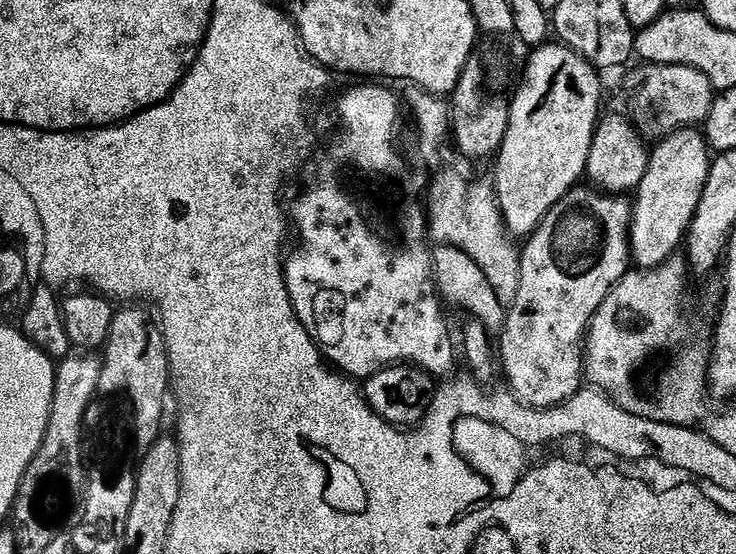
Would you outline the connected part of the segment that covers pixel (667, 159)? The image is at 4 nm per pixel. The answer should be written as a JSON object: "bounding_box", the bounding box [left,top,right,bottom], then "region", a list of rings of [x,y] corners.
{"bounding_box":[630,127,712,257],"region":[[[693,127],[679,128],[663,135],[662,142],[651,149],[646,174],[634,191],[637,199],[630,206],[630,252],[666,252],[671,257],[677,246],[679,249],[696,213],[712,161],[706,140],[696,131]]]}

